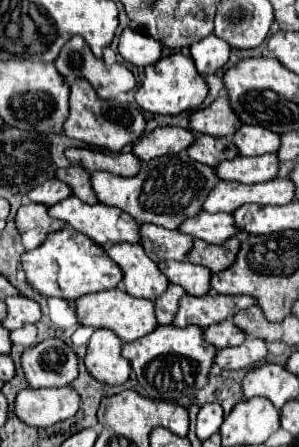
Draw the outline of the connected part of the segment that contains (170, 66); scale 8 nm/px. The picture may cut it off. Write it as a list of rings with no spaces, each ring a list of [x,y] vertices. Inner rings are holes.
[[[177,52],[177,54],[161,58],[157,64],[151,64],[145,68],[145,78],[135,94],[135,100],[147,112],[173,116],[173,114],[185,112],[185,110],[199,108],[201,102],[205,100],[207,92],[209,92],[209,86],[207,86],[205,78],[195,70],[193,58]]]

